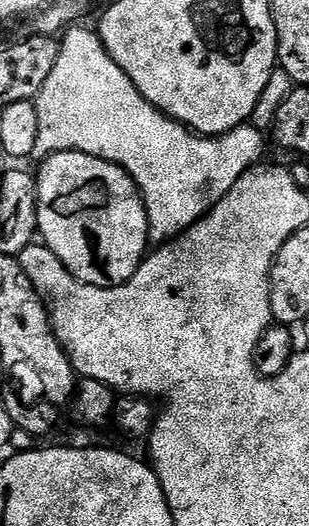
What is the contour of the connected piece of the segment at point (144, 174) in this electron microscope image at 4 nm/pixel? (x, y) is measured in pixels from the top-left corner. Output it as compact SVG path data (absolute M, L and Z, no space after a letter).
M75 25L61 36L56 66L38 94L39 133L34 155L45 157L58 151L83 151L121 166L138 184L146 202L149 238L161 245L209 214L244 172L263 162L262 150L266 147L263 132L257 126L243 125L211 137L195 133L185 123L167 117L138 92L138 86L106 51L97 30L90 28L89 31L82 26L86 25Z

